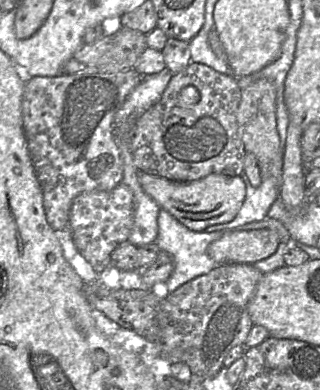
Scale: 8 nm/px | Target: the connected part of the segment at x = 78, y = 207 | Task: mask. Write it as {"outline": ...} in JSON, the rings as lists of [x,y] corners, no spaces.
{"outline":[[[119,184],[110,191],[84,192],[72,202],[69,215],[69,230],[79,253],[99,274],[111,265],[111,254],[121,243],[128,241],[134,222],[134,200],[131,190]]]}

